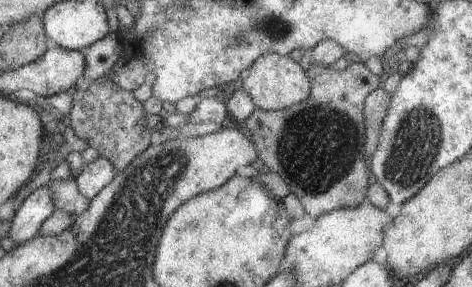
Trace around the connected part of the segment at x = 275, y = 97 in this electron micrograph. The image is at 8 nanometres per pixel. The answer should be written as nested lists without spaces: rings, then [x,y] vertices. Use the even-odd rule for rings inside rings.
[[[265,53],[252,62],[241,83],[253,105],[263,111],[282,110],[309,97],[310,81],[298,62],[277,53]]]

